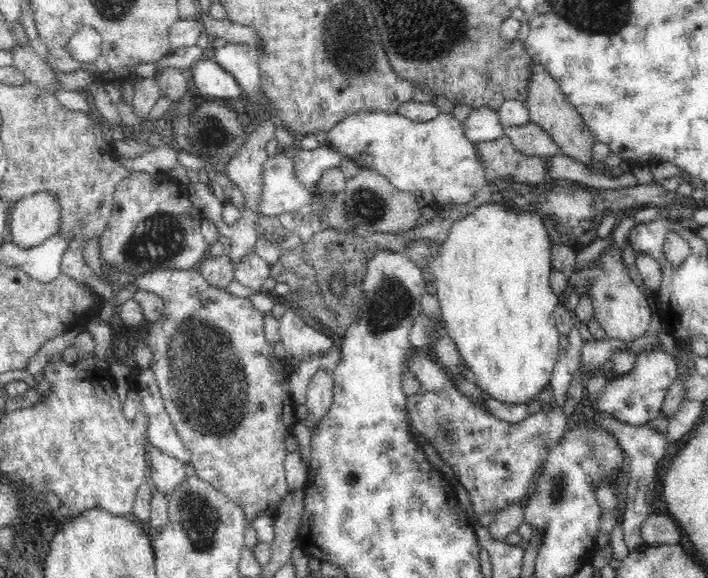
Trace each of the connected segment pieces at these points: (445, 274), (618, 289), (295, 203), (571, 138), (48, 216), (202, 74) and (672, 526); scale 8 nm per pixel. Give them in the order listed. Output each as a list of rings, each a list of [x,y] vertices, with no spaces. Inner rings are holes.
[[[484,203],[477,206],[472,212],[469,212],[464,218],[460,218],[451,226],[446,240],[441,244],[440,250],[436,253],[431,264],[431,269],[435,276],[434,282],[437,285],[436,296],[441,308],[441,320],[444,322],[451,339],[456,343],[461,358],[465,360],[465,366],[468,366],[471,378],[474,379],[476,385],[485,394],[488,394],[490,399],[494,399],[498,403],[508,404],[510,407],[519,407],[522,404],[528,405],[528,400],[535,399],[547,387],[554,364],[561,357],[561,352],[558,348],[558,338],[560,338],[560,335],[558,335],[552,314],[554,314],[554,308],[559,303],[564,302],[564,298],[552,293],[550,282],[548,281],[550,272],[553,269],[552,259],[550,259],[552,244],[553,242],[550,240],[550,235],[540,214],[534,211],[510,209],[498,203]]]
[[[608,245],[593,261],[579,264],[576,270],[569,273],[567,279],[569,289],[574,286],[579,295],[587,292],[591,296],[594,320],[600,324],[607,338],[628,343],[646,334],[652,318],[652,308],[646,293],[630,278],[620,249]]]
[[[282,151],[268,157],[261,169],[258,208],[263,215],[278,216],[300,210],[310,202],[310,195],[293,176],[292,156]]]
[[[534,63],[531,66],[531,72],[532,78],[530,78],[530,84],[528,84],[525,93],[527,99],[524,102],[530,120],[548,133],[549,138],[556,143],[557,150],[560,150],[561,154],[577,160],[578,163],[590,164],[595,139],[582,115],[566,100],[556,81],[552,76],[548,75],[548,71],[543,70],[541,66]]]
[[[42,189],[13,204],[8,216],[7,239],[20,248],[34,248],[57,234],[62,206],[56,193]]]
[[[198,60],[189,70],[190,80],[198,88],[198,92],[212,99],[238,98],[242,96],[243,89],[232,73],[225,72],[218,63],[212,60]]]
[[[650,511],[642,522],[641,536],[647,545],[678,544],[681,545],[680,527],[670,515]]]

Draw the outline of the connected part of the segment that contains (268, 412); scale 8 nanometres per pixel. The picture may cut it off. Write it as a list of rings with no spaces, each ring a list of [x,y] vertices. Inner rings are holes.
[[[158,266],[142,272],[135,277],[135,285],[140,290],[153,292],[157,294],[165,303],[161,318],[156,322],[149,324],[149,333],[145,342],[152,351],[151,369],[160,393],[164,400],[166,413],[172,420],[172,425],[177,431],[180,441],[186,445],[186,448],[191,453],[190,464],[196,471],[196,476],[200,479],[209,482],[209,485],[220,492],[223,492],[240,510],[244,511],[244,516],[247,522],[252,522],[260,516],[275,516],[278,512],[283,500],[290,494],[290,487],[286,482],[285,461],[289,454],[286,449],[285,440],[293,434],[293,428],[298,422],[295,416],[294,403],[290,396],[289,377],[290,373],[285,369],[284,359],[277,358],[274,355],[274,344],[268,343],[264,337],[264,314],[258,311],[252,305],[249,298],[236,297],[225,288],[214,288],[210,286],[206,279],[199,273],[198,269],[180,269],[171,268],[168,266]]]

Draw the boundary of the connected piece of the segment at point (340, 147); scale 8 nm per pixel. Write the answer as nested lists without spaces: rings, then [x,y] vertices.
[[[362,112],[348,116],[344,121],[335,124],[327,134],[328,140],[326,144],[331,145],[343,157],[348,156],[348,158],[351,158],[353,162],[356,162],[360,169],[374,169],[378,174],[385,176],[396,190],[400,192],[410,192],[415,196],[421,207],[431,206],[436,209],[440,206],[446,206],[446,204],[457,204],[460,206],[460,204],[470,203],[477,196],[477,193],[481,190],[482,186],[487,185],[483,174],[483,168],[481,168],[481,164],[476,156],[477,144],[472,143],[472,141],[469,141],[468,138],[464,136],[464,127],[462,127],[462,124],[463,122],[456,119],[452,113],[438,113],[438,116],[432,118],[432,120],[427,120],[426,122],[414,122],[405,116],[400,116],[397,112]]]

